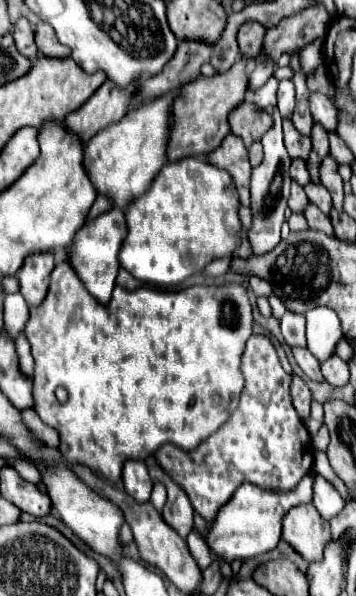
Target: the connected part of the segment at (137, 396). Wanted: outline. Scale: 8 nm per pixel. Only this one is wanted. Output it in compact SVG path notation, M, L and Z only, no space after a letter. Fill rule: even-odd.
M63 259L57 263L57 267L51 273L51 287L49 295L39 307L29 309L29 321L23 329L27 341L31 343L31 353L35 357L35 381L33 381L33 397L35 397L35 411L43 419L43 423L51 425L59 433L59 449L63 455L67 455L69 461L77 461L97 475L105 477L107 481L117 483L121 479L121 469L127 459L145 459L157 451L163 443L173 443L181 449L191 451L191 447L197 447L199 441L203 441L207 435L217 431L227 417L231 417L231 411L235 411L239 403L239 395L243 391L243 373L241 373L241 357L245 351L245 343L253 333L253 315L251 315L251 301L247 287L237 281L227 281L223 285L197 285L181 291L159 291L141 287L137 291L127 291L121 285L113 289L113 297L107 305L99 303L91 293L87 293L85 285L79 281L79 275L75 273L73 265ZM65 387L69 393L67 403L59 403L55 397L55 389Z

